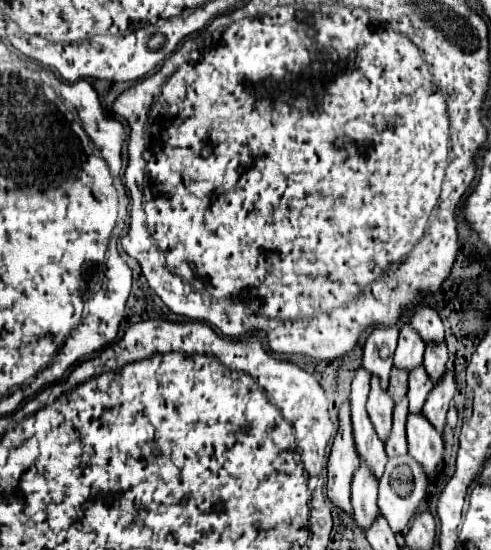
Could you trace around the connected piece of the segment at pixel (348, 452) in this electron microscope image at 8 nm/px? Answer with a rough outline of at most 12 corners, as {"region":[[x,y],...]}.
{"region":[[350,404],[328,458],[328,498],[352,516],[350,482],[360,458],[352,442]]}

